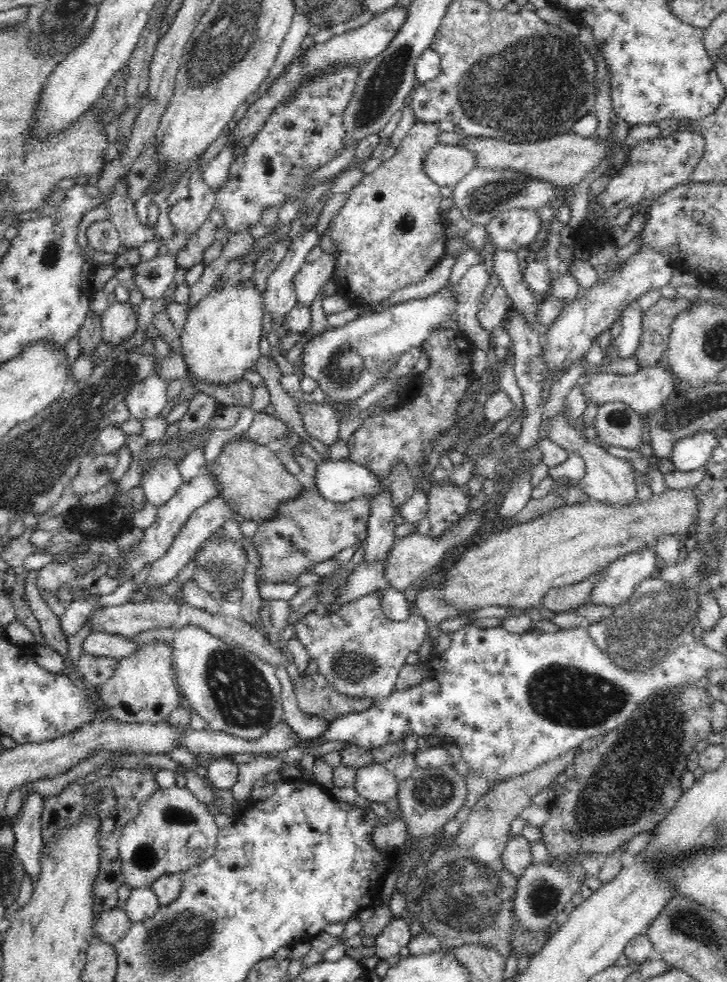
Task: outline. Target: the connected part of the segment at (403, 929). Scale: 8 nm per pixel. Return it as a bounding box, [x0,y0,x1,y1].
[374,916,412,961]

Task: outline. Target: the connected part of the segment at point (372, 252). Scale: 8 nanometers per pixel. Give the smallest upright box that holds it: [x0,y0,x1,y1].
[330,119,446,306]

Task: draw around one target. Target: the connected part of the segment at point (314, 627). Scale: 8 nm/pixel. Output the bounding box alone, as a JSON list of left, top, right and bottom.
[295,593,428,700]

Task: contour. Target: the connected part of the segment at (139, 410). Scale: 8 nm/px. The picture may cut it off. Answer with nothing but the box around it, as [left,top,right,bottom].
[124,373,166,422]

